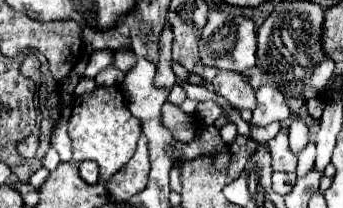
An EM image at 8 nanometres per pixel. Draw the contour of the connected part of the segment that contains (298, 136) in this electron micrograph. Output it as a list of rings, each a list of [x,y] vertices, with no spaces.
[[[305,124],[289,126],[289,146],[295,154],[299,154],[309,142],[309,128]]]

